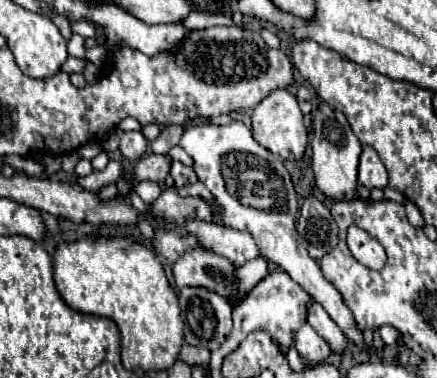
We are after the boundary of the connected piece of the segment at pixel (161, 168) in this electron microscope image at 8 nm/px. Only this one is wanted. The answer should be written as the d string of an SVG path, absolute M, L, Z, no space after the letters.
M148 154L136 164L134 176L138 180L154 180L158 184L164 184L166 174L170 172L170 164L172 160L168 154Z

